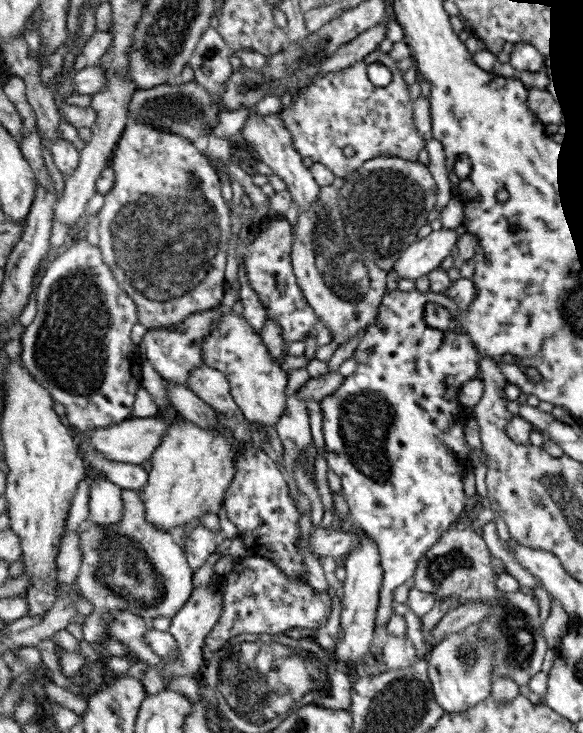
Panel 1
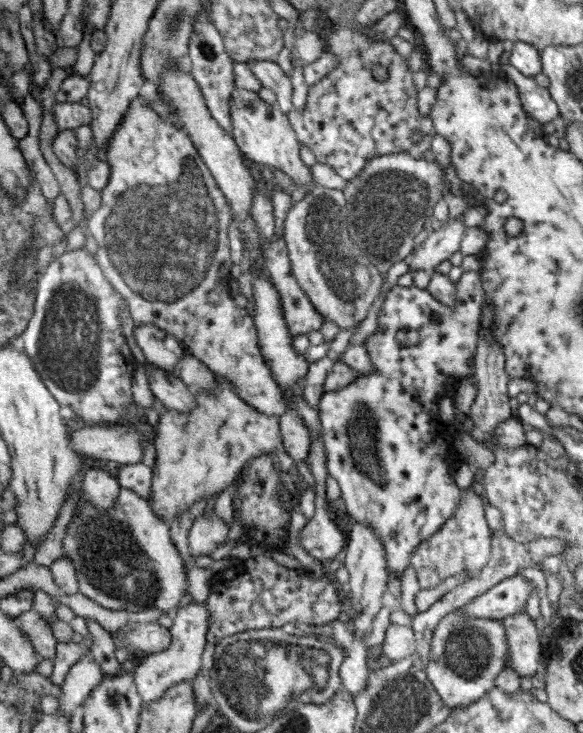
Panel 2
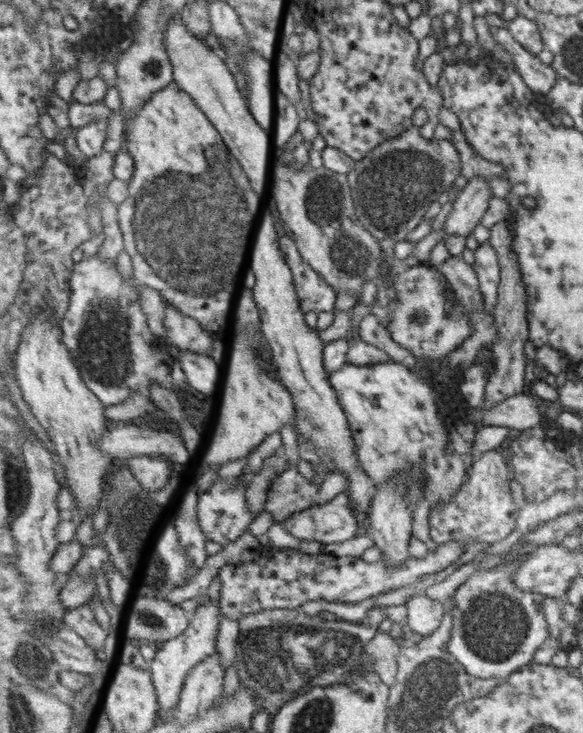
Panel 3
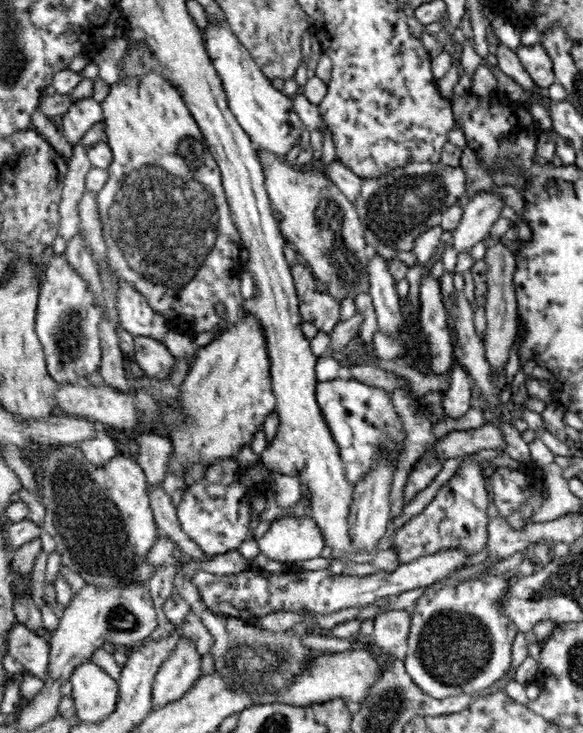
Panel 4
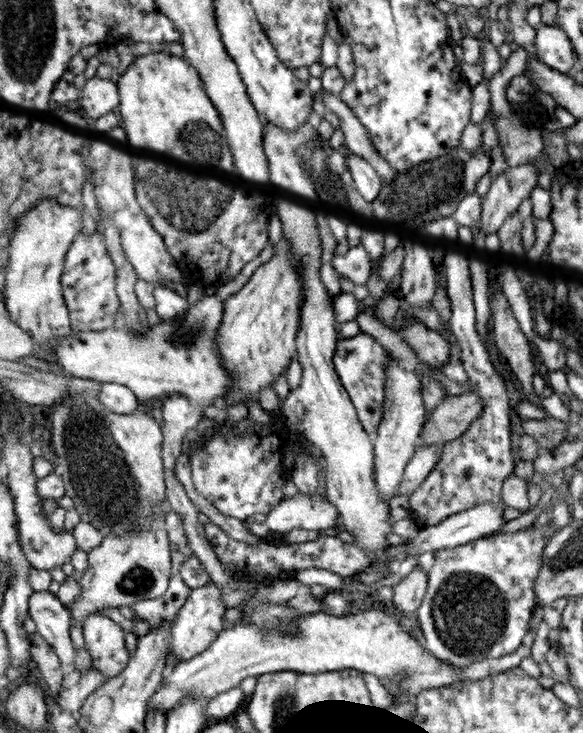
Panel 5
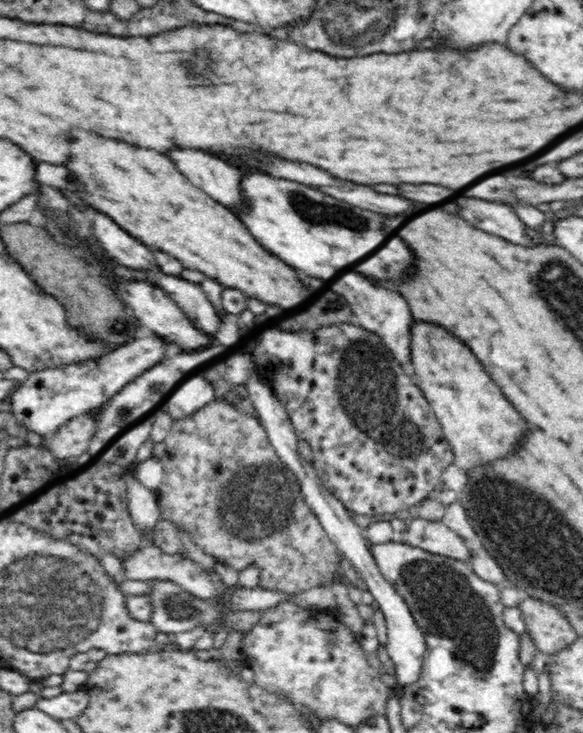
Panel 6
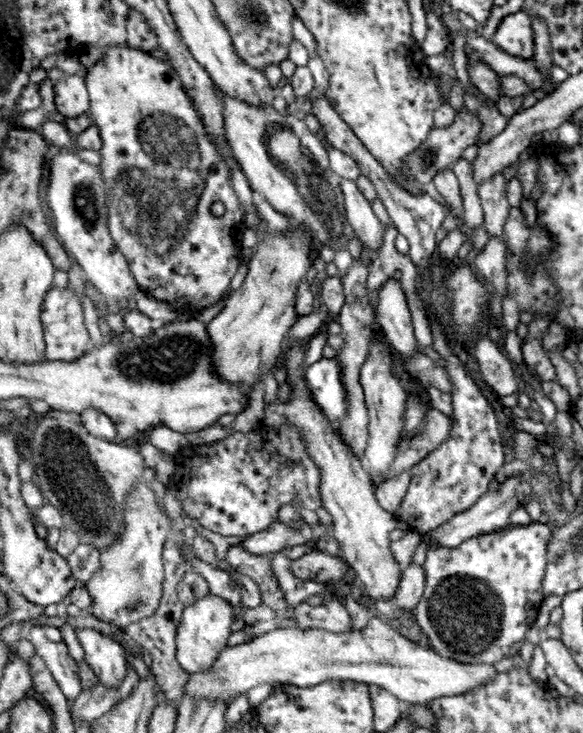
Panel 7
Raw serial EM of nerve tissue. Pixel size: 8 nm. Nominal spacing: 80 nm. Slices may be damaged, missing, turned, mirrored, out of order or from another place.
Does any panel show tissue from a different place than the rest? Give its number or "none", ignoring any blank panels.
6

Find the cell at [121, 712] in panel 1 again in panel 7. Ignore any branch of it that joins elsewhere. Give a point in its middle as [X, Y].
[108, 661]

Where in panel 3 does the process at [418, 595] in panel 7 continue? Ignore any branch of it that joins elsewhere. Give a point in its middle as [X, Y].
[425, 616]

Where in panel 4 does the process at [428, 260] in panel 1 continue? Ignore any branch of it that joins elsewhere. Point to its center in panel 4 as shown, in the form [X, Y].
[479, 216]

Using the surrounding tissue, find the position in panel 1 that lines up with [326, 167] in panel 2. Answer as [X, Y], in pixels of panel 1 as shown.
[326, 167]

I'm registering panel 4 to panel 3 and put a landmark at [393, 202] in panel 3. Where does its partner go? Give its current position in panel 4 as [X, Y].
[396, 223]

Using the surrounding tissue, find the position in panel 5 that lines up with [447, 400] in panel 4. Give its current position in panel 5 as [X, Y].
[470, 357]

